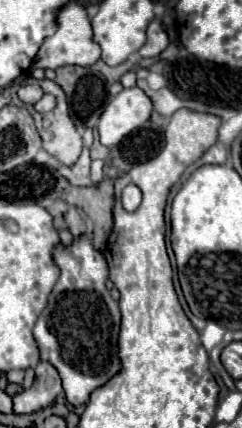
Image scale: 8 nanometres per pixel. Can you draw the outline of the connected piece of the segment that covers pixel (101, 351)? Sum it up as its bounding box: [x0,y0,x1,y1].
[34,236,122,408]

